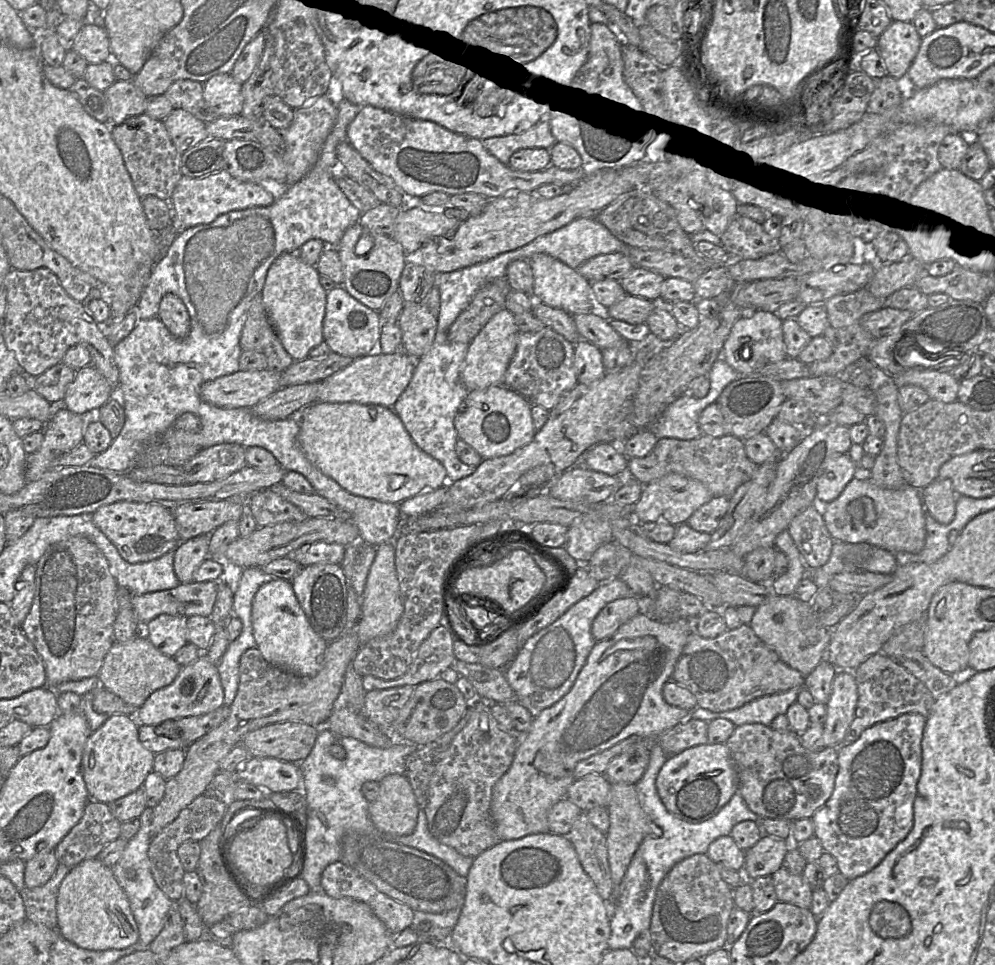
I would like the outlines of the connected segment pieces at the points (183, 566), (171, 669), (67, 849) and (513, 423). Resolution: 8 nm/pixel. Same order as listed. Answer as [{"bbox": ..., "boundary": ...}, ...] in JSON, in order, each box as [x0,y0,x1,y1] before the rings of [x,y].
[{"bbox":[174,535,210,583],"boundary":[[[210,535],[181,542],[175,548],[174,572],[180,583],[191,583],[196,569],[209,556]]]},{"bbox":[98,633,181,707],"boundary":[[[141,633],[126,642],[115,642],[104,658],[98,677],[100,686],[119,696],[126,703],[141,707],[154,691],[171,684],[181,670],[174,657],[160,652]]]},{"bbox":[56,800,122,868],"boundary":[[[90,800],[80,821],[56,846],[58,863],[72,868],[84,860],[96,858],[107,844],[120,837],[121,824],[122,822],[112,814],[108,804]]]},{"bbox":[454,385,536,459],"boundary":[[[504,385],[469,391],[461,404],[454,426],[458,438],[472,446],[483,459],[509,455],[530,443],[536,433],[531,414],[532,403]]]}]

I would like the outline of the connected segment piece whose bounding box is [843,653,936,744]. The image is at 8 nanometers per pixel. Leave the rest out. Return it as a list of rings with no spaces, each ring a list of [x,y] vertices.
[[[876,653],[863,661],[855,670],[858,701],[854,719],[844,737],[843,744],[856,741],[868,727],[893,719],[901,714],[915,712],[928,717],[936,701],[928,688],[904,668],[897,660]]]

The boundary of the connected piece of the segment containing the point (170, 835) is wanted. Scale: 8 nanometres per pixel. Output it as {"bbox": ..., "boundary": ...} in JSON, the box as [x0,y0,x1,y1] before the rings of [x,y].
{"bbox":[148,795,228,901],"boundary":[[[200,795],[182,809],[174,821],[152,837],[148,849],[150,869],[158,887],[172,901],[180,901],[184,898],[183,877],[185,870],[177,855],[178,847],[187,840],[200,841],[206,837],[220,823],[227,807],[228,805],[222,800]]]}

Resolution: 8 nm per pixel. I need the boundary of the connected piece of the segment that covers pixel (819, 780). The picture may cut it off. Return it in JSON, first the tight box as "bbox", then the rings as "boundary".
{"bbox":[725,724,838,819],"boundary":[[[744,724],[735,727],[725,743],[737,771],[738,791],[747,807],[761,819],[810,819],[834,790],[838,748],[809,751],[802,746],[800,734],[790,729],[778,732],[762,724]]]}

